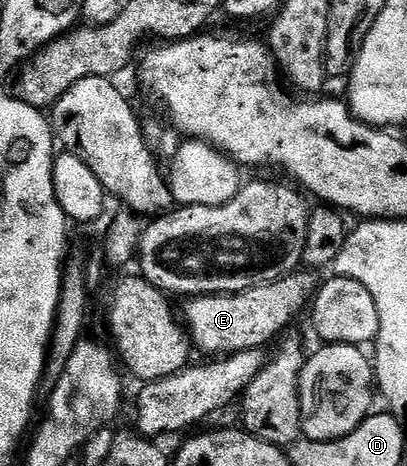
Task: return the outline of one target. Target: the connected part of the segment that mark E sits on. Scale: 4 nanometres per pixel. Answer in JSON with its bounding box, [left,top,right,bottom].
[184,270,316,354]

